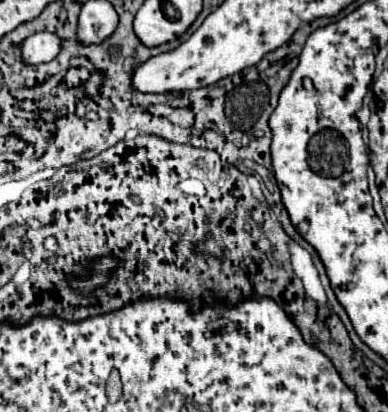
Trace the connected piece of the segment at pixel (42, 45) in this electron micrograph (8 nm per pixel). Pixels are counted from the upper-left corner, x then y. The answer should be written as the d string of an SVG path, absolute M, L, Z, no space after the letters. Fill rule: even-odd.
M37 32L23 42L23 60L25 64L51 62L59 56L59 50L61 50L61 42L57 34Z

